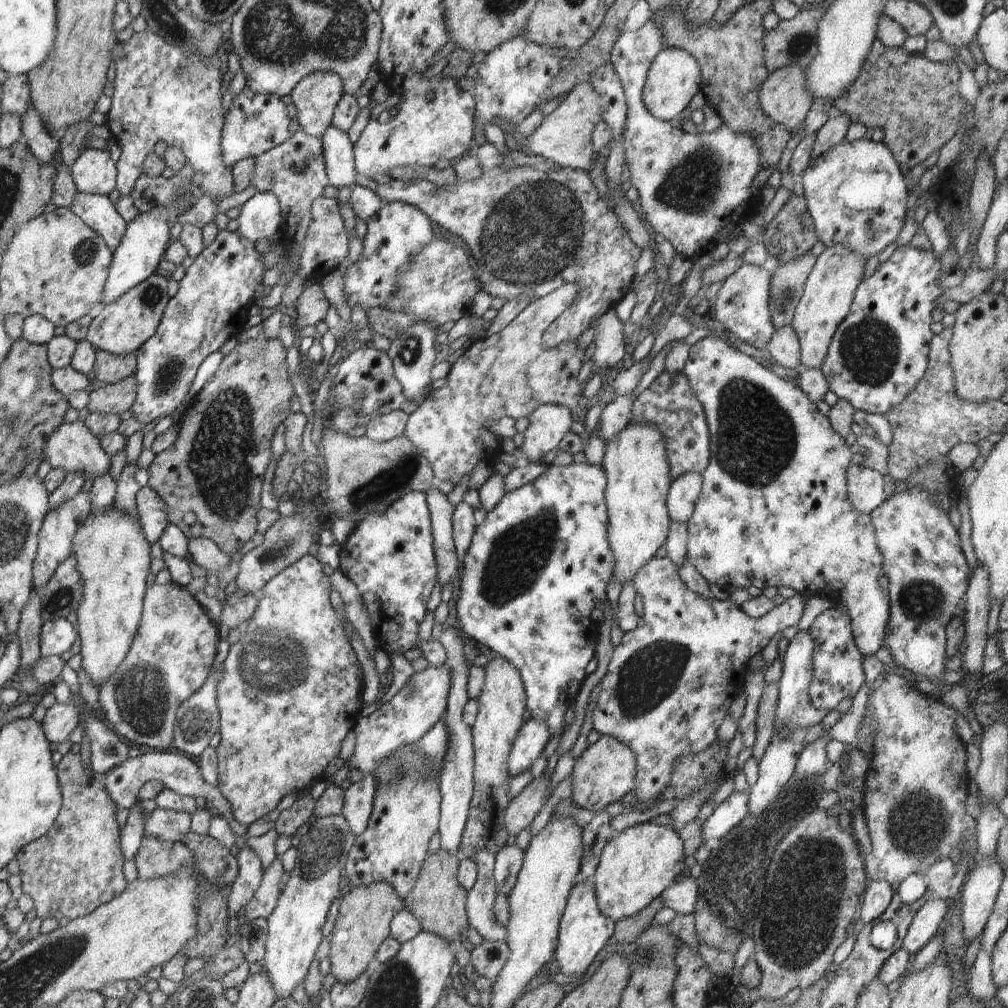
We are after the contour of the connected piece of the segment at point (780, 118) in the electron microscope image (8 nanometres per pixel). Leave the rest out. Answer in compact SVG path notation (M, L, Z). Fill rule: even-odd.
M788 66L770 73L760 88L760 108L774 124L782 124L786 132L794 132L802 125L812 107L812 96L804 86L804 69Z

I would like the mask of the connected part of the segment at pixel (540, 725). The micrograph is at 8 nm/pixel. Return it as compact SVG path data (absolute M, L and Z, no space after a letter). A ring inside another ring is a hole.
M530 718L524 723L512 744L510 756L508 756L506 768L508 768L510 778L514 778L520 772L530 770L550 738L550 732L544 722Z

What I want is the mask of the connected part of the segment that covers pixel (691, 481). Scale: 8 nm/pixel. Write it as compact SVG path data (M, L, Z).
M696 472L684 474L671 483L666 496L666 508L672 522L688 523L694 513L701 489L702 478Z

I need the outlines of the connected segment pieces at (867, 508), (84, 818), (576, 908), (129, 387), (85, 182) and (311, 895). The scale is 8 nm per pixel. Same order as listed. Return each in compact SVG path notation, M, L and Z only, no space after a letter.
M857 459L847 469L846 482L848 502L860 514L870 515L886 500L883 476L862 466Z
M69 752L56 765L56 776L62 796L60 813L48 833L24 846L16 858L22 892L32 898L36 918L66 917L72 922L120 896L128 883L123 874L125 860L114 823L114 804L102 784L102 775L86 768L79 754Z
M592 879L582 882L578 881L570 892L567 904L562 914L558 928L557 948L554 952L554 962L558 964L558 973L566 976L584 976L588 967L596 960L599 952L609 950L608 942L615 932L615 922L604 918L596 904L594 883Z
M134 375L124 378L116 384L106 384L90 392L88 410L90 414L116 414L121 415L128 411L136 399L136 380Z
M86 148L70 171L78 192L109 196L116 187L117 167L108 151Z
M342 814L318 818L300 838L300 845L296 848L296 865L289 872L290 878L283 887L276 908L267 919L262 972L276 990L276 998L292 998L295 988L306 982L308 970L323 941L322 928L328 910L333 900L340 898L344 891L342 870L354 840Z

